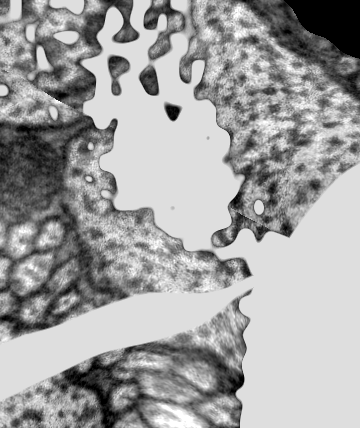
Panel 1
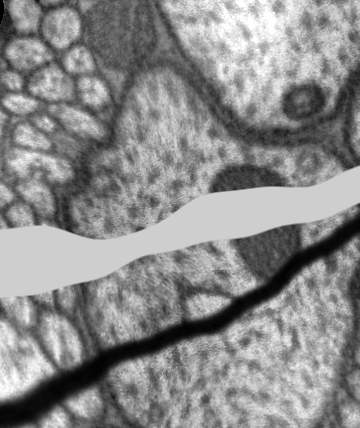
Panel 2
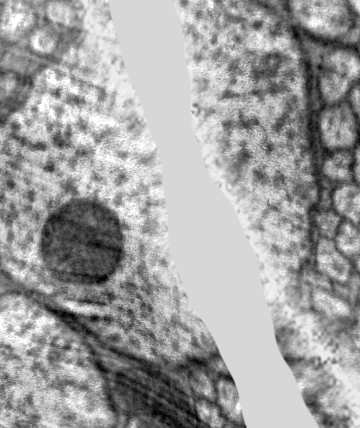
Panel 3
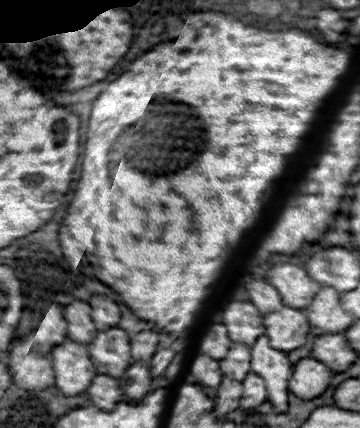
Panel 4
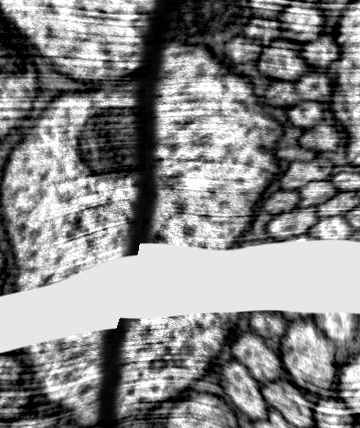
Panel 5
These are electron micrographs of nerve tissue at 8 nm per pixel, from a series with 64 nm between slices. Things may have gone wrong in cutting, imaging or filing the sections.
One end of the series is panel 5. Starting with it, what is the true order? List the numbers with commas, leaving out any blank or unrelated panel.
5, 3, 4, 1, 2

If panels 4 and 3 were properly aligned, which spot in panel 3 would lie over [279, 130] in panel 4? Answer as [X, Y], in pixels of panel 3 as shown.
[120, 147]

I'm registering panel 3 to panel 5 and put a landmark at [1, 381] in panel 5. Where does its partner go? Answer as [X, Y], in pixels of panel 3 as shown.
[43, 33]

